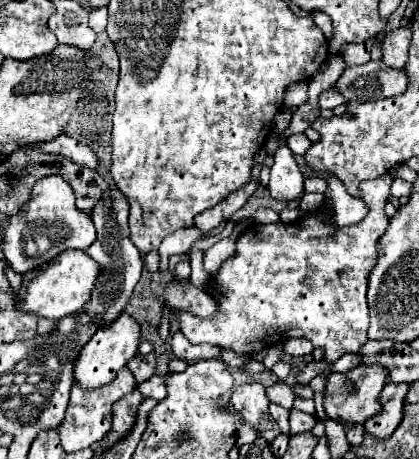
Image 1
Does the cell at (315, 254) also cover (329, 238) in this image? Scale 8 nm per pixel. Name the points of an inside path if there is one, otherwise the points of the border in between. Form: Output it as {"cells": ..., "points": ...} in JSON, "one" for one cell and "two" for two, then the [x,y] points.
{"cells":"one","points":[[314,253]]}

